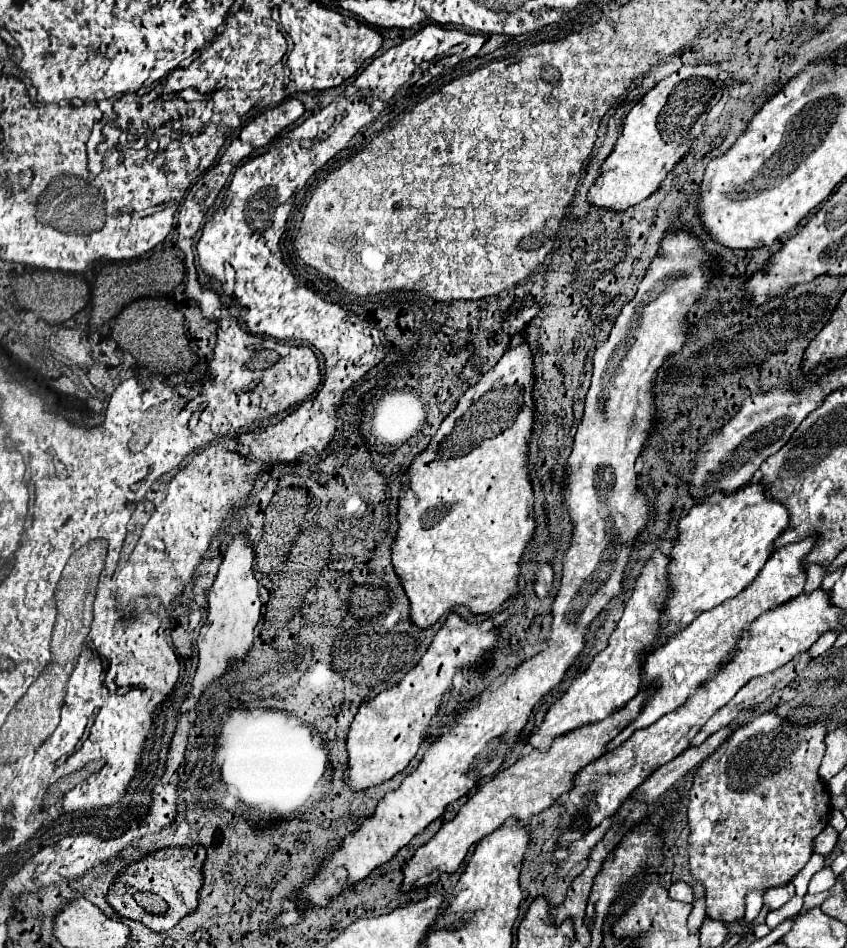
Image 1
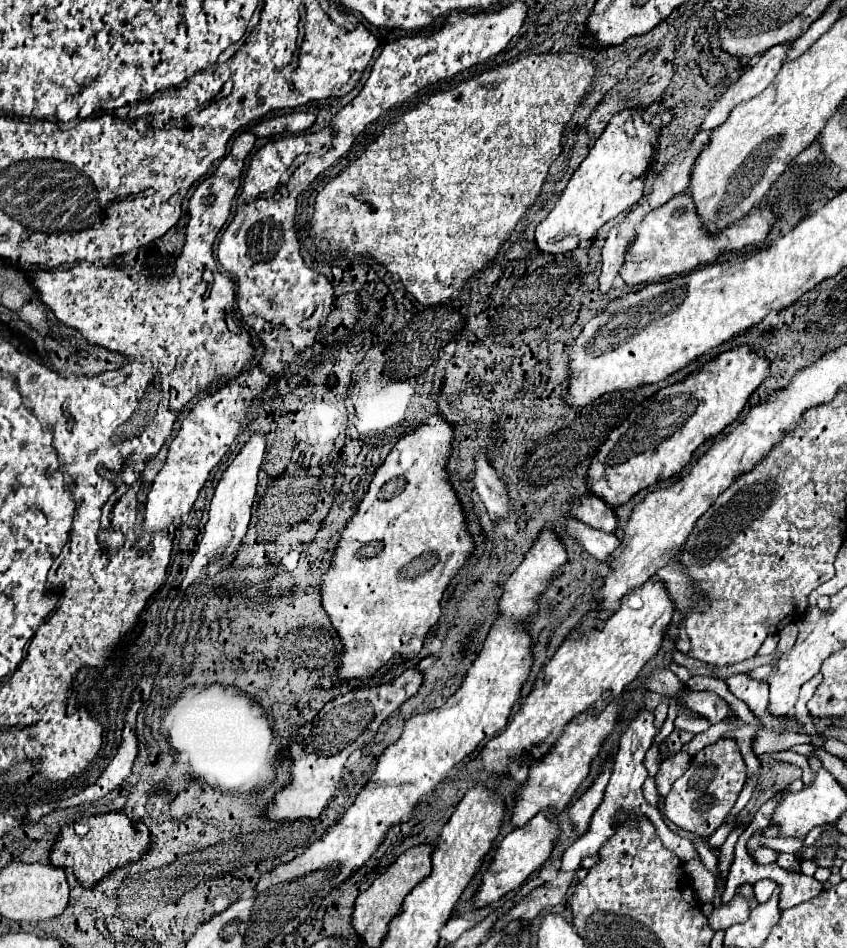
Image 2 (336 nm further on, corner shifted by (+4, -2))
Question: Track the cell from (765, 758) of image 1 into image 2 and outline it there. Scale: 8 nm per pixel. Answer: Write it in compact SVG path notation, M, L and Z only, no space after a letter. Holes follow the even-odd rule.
M719 739L715 745L701 749L693 759L689 769L677 783L673 783L671 793L665 797L665 817L679 825L681 829L693 831L707 837L717 831L735 807L735 801L747 781L747 765L733 739Z

